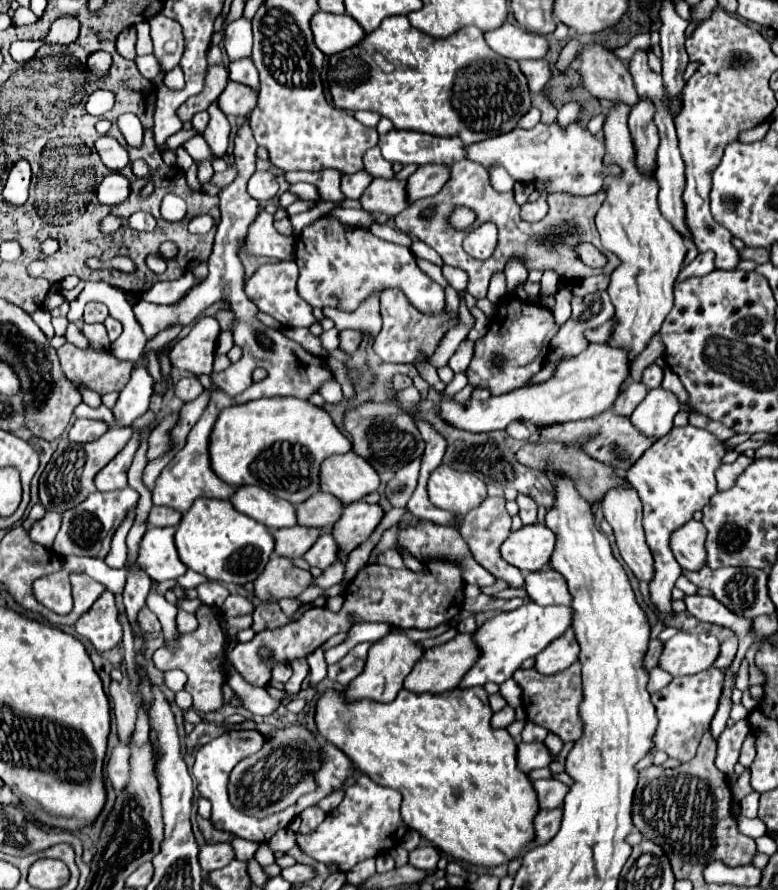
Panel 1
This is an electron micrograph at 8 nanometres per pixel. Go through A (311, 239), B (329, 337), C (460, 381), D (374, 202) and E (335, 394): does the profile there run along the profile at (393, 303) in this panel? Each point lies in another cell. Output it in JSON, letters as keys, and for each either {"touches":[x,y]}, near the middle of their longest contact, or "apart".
{"A":{"touches":[407,298]},"B":"apart","C":"apart","D":"apart","E":"apart"}

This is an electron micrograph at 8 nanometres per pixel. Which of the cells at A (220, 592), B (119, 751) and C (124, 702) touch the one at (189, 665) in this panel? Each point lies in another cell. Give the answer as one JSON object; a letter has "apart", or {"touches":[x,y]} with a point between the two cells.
{"A":{"touches":[212,605]},"B":"apart","C":"apart"}

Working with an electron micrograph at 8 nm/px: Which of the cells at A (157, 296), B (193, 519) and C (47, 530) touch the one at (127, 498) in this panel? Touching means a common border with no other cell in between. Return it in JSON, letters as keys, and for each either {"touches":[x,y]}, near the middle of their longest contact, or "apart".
{"A":"apart","B":"apart","C":{"touches":[58,531]}}

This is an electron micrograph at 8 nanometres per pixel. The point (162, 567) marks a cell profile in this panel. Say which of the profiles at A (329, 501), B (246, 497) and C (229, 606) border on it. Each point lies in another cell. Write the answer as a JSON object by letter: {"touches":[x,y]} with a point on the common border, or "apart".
{"A":"apart","B":"apart","C":"apart"}

